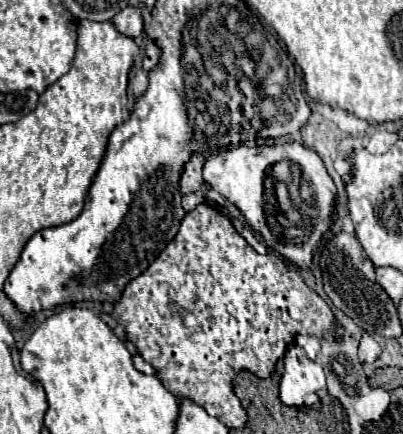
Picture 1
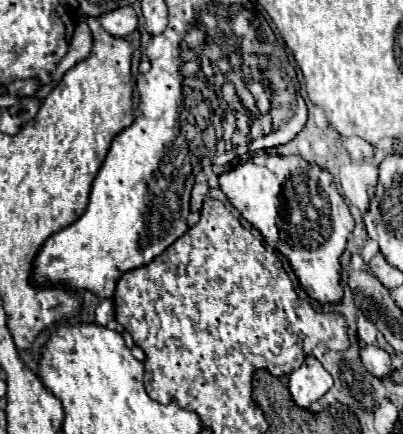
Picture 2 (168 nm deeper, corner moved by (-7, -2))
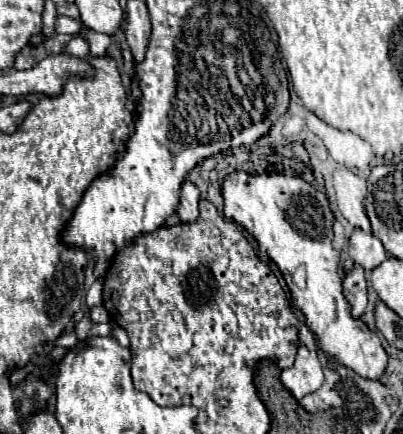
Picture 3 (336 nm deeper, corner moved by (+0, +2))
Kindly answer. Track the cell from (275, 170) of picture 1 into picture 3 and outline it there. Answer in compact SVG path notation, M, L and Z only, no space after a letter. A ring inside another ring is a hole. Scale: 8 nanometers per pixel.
M275 169L255 175L245 171L233 171L225 177L221 193L225 199L225 217L245 227L259 243L259 249L265 251L271 257L271 261L275 261L291 291L293 305L299 307L307 317L307 325L317 335L319 347L333 361L345 365L347 369L353 369L357 375L367 379L379 379L387 367L387 353L377 333L373 333L361 319L351 317L351 307L343 297L343 277L339 275L339 251L333 247L335 215L329 209L325 193L307 183L297 173L281 173Z

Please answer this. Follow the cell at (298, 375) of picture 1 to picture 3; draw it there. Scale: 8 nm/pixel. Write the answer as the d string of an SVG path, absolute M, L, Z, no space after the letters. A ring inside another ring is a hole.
M301 345L293 367L281 371L281 381L297 401L317 391L323 385L323 369L317 355Z

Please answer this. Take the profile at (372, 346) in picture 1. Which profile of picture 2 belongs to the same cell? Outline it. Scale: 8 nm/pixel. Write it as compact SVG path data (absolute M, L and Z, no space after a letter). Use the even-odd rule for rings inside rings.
M360 313L358 315L358 339L362 343L368 343L368 345L374 345L376 343L376 325L368 319L366 313Z

